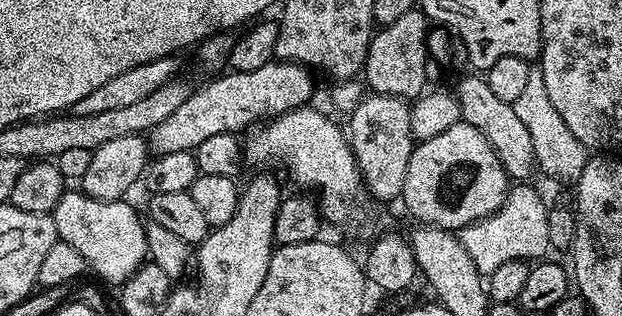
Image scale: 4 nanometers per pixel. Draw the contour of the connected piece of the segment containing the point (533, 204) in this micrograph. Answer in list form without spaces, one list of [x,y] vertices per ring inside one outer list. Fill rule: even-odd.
[[[520,181],[509,186],[508,197],[503,205],[494,214],[460,228],[458,238],[462,249],[470,253],[470,261],[479,269],[481,276],[487,277],[498,269],[505,261],[523,259],[525,261],[540,261],[550,251],[550,228],[548,226],[549,204],[544,204],[544,199],[528,187],[527,182]]]

